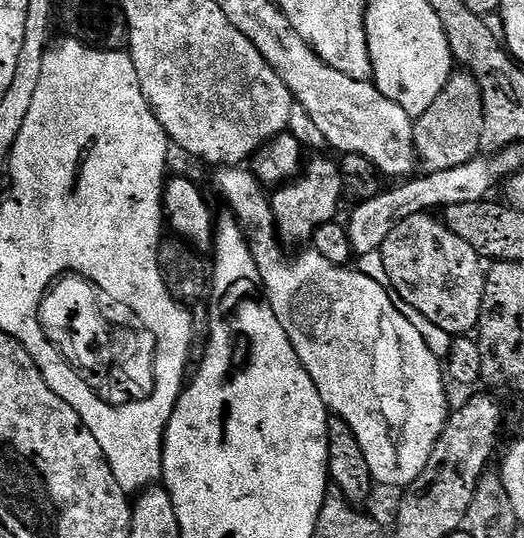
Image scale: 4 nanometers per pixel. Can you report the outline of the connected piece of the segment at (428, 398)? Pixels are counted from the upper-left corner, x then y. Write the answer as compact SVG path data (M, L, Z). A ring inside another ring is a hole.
M227 166L215 174L218 175L214 182L223 200L230 205L229 213L241 224L256 260L265 301L270 303L272 312L276 312L276 320L280 320L284 332L288 332L288 340L292 340L292 348L296 348L300 364L304 364L308 376L312 376L316 392L320 392L320 400L324 400L333 417L344 420L344 424L352 428L356 440L360 440L360 452L364 452L364 460L368 460L368 468L379 487L410 487L420 472L424 472L432 456L432 448L436 448L436 440L440 440L452 413L452 405L446 399L448 378L443 363L416 332L409 316L398 310L387 287L362 275L357 268L330 263L313 248L306 248L298 259L286 258L274 225L270 194L254 175L253 169Z

